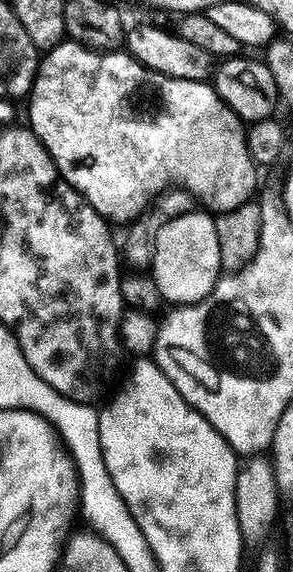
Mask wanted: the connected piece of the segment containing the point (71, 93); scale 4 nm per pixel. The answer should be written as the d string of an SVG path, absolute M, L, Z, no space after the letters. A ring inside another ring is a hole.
M63 42L41 57L28 103L29 131L46 147L58 173L107 222L135 220L155 198L173 188L189 192L195 201L203 200L214 214L232 210L253 197L259 169L250 156L247 129L218 96L213 83L174 78L145 68L126 50L91 52L81 44Z

